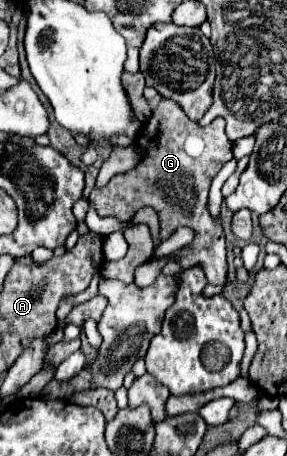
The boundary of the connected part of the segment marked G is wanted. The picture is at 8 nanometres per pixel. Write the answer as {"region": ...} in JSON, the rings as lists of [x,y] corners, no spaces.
{"region":[[[162,98],[150,120],[144,122],[136,144],[142,150],[142,160],[124,174],[116,174],[104,188],[94,188],[90,200],[94,202],[98,216],[114,216],[122,222],[130,222],[134,214],[150,206],[160,218],[160,240],[164,242],[176,228],[194,228],[194,240],[174,254],[174,260],[188,268],[200,266],[210,284],[224,286],[228,282],[226,266],[226,242],[220,218],[212,218],[208,212],[208,188],[218,170],[232,160],[232,142],[224,132],[224,120],[216,118],[206,128],[188,120],[176,102]]]}

